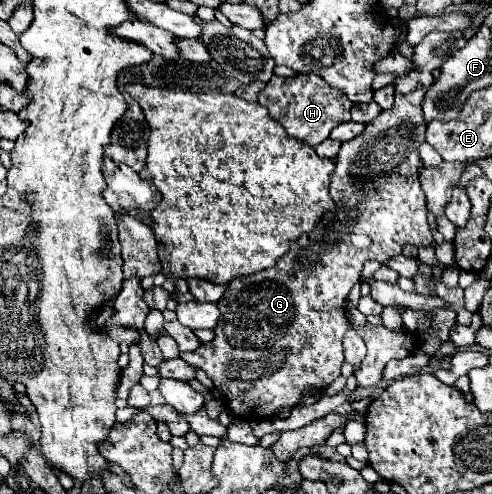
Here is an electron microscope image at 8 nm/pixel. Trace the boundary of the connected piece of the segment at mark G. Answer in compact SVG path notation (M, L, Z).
M427 34L421 44L415 46L415 54L411 58L413 68L395 80L395 104L389 110L383 110L375 120L371 120L363 134L357 138L343 142L337 158L335 172L331 176L331 184L345 184L345 198L341 198L339 212L327 214L315 232L301 236L295 242L291 252L283 254L275 264L275 268L239 276L231 280L225 288L223 298L217 302L221 316L215 326L215 338L207 344L201 344L195 352L179 353L179 358L191 362L195 368L205 370L205 374L213 380L215 388L223 394L227 408L235 416L247 418L267 418L275 416L283 406L295 406L303 392L309 386L323 388L331 384L341 374L343 364L343 334L349 328L349 320L345 316L345 298L351 288L359 282L361 268L367 260L377 260L379 264L389 262L393 256L401 254L405 244L413 246L431 246L433 236L427 224L427 210L423 208L423 190L419 184L419 170L423 168L423 160L419 156L419 146L425 142L427 122L421 116L421 102L431 88L433 70L441 68L441 64L459 48L465 46L463 34Z

